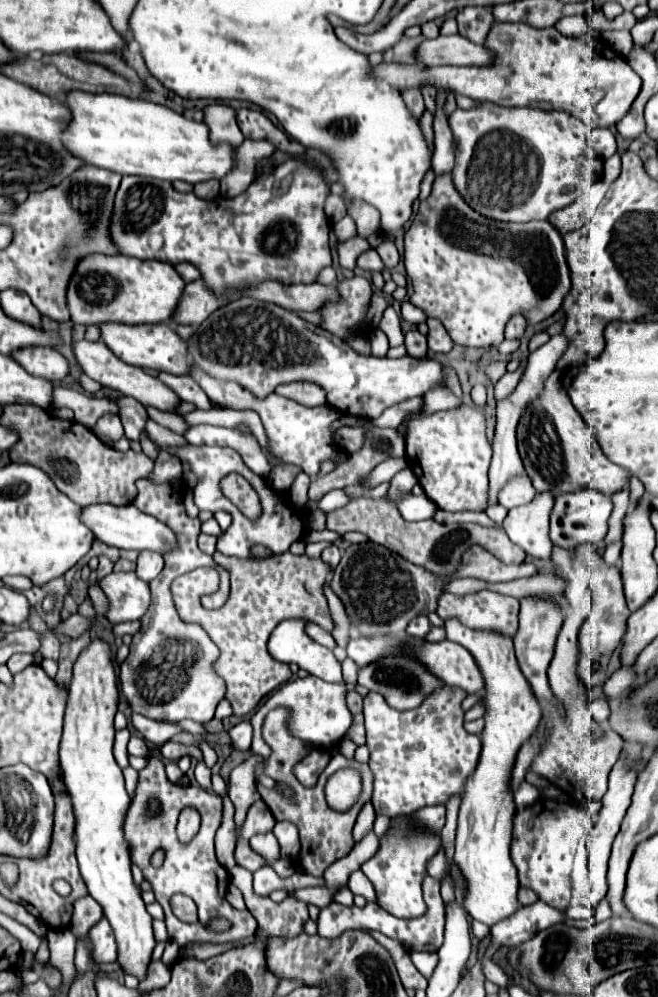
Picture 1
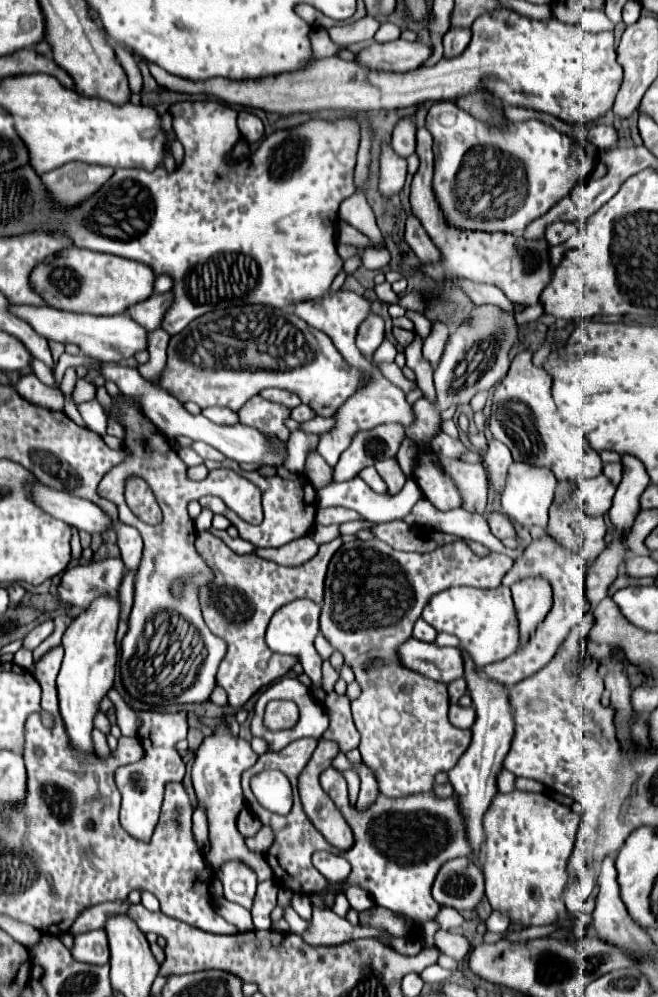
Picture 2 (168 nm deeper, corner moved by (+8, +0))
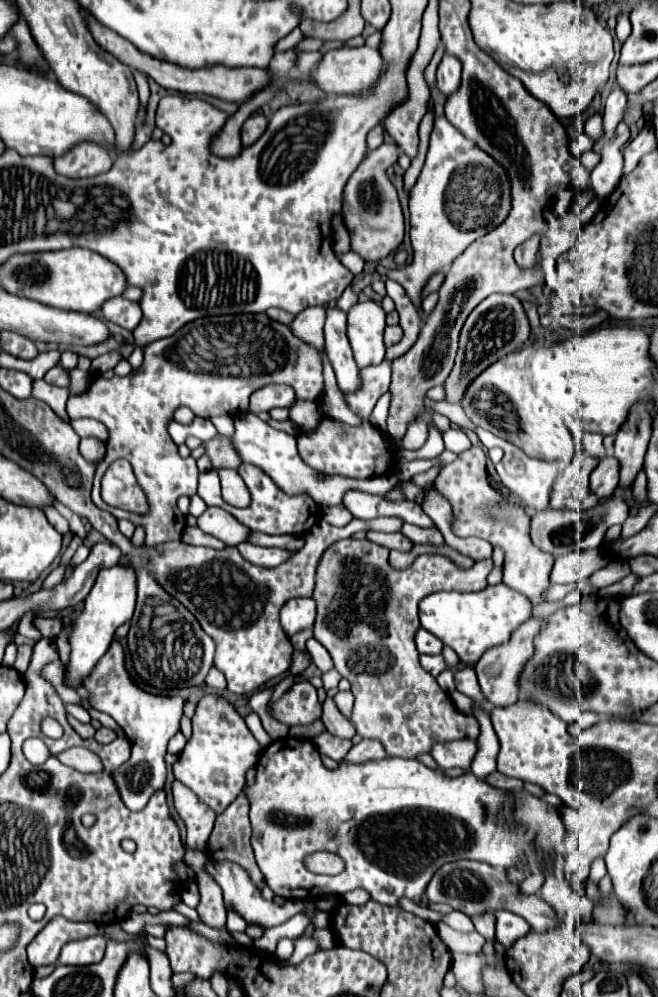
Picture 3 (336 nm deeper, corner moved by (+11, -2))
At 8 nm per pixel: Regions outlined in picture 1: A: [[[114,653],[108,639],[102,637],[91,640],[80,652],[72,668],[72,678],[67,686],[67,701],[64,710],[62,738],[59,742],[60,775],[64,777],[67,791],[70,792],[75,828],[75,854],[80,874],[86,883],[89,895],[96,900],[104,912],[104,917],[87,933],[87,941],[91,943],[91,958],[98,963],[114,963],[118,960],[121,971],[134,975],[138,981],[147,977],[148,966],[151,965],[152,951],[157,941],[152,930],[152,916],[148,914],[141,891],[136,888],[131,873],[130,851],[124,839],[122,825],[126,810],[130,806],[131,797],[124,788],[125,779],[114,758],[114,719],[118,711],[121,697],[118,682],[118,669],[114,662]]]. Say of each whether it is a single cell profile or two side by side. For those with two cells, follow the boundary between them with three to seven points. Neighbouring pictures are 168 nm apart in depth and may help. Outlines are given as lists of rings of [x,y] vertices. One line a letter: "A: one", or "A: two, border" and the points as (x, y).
A: two, border (105, 916), (115, 939), (117, 959)

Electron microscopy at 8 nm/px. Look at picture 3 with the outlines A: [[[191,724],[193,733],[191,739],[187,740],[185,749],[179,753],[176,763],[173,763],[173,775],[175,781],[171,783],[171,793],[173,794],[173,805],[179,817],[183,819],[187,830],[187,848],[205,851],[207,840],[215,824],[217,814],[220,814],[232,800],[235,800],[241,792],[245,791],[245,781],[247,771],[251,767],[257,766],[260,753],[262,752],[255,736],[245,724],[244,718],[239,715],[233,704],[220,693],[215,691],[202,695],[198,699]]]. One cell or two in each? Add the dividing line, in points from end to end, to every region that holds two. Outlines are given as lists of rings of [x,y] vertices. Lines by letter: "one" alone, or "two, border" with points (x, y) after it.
A: two, border (175, 780), (181, 781), (216, 814)

